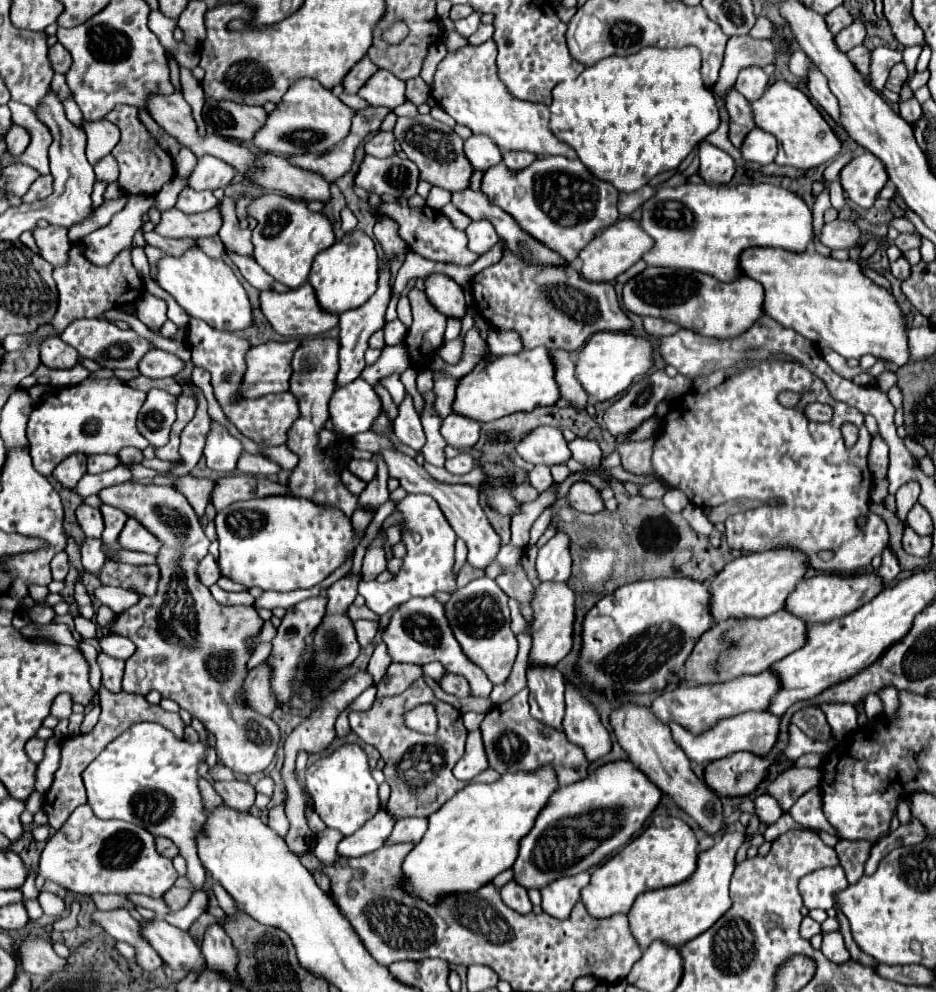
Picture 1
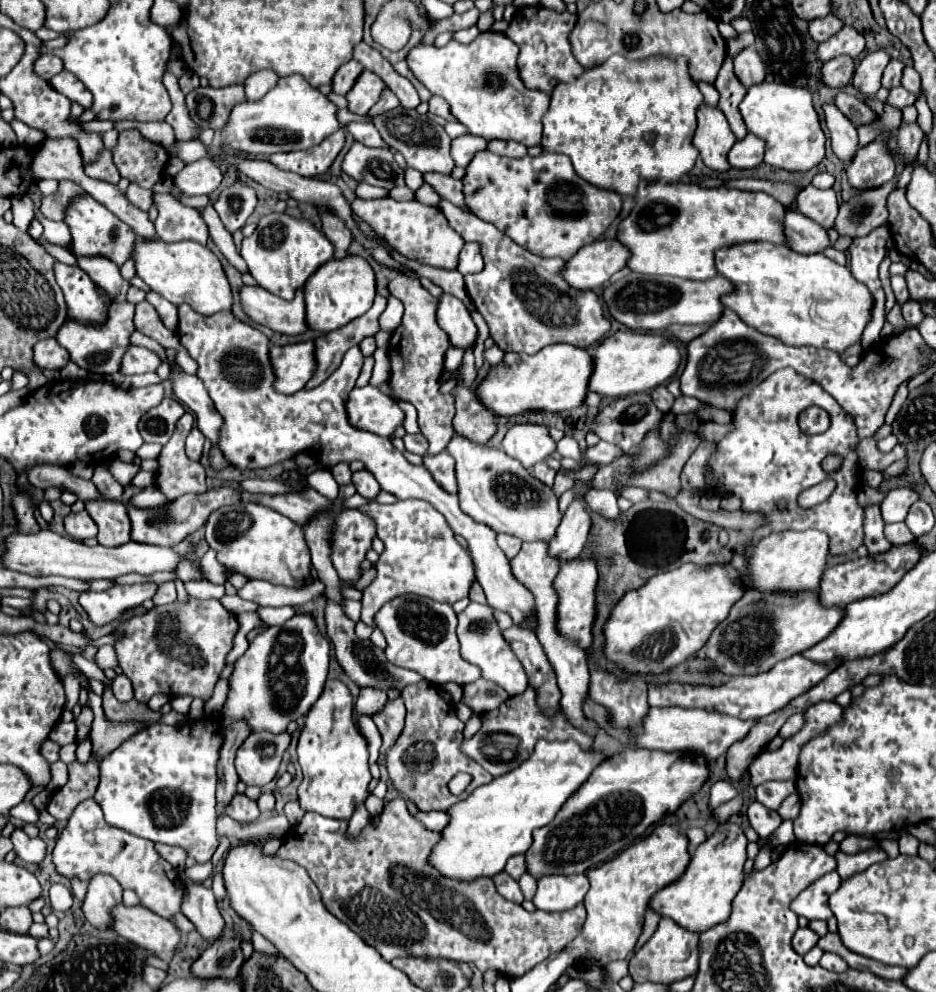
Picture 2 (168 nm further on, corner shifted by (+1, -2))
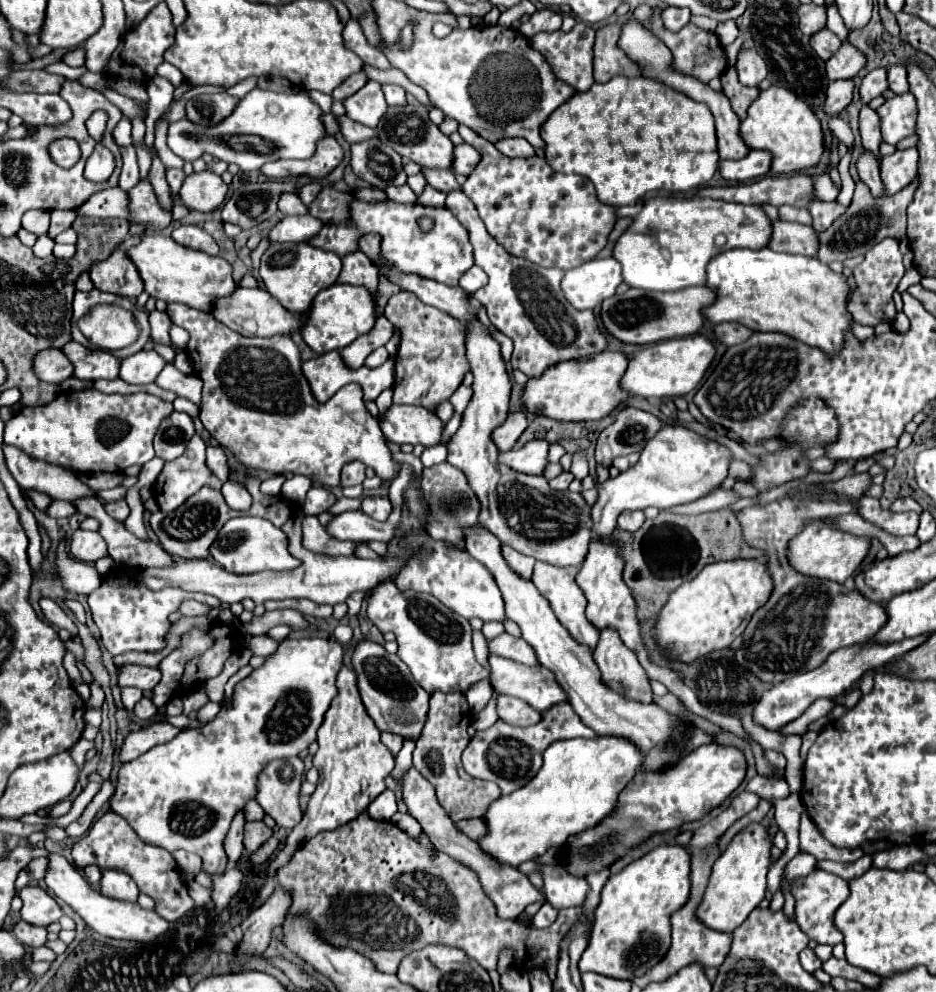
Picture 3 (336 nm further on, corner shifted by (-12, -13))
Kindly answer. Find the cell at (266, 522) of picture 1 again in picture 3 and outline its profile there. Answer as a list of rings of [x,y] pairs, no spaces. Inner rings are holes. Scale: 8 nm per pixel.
[[[234,517],[230,519],[218,533],[214,545],[210,547],[212,557],[216,563],[234,575],[250,575],[258,571],[286,571],[300,565],[298,559],[294,559],[288,553],[288,537],[282,529],[274,527],[270,521],[262,517]]]

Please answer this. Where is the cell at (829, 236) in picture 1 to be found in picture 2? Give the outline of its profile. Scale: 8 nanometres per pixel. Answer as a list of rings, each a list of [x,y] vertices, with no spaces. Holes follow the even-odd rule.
[[[787,210],[783,224],[787,234],[787,246],[793,248],[795,252],[815,254],[815,252],[823,252],[829,246],[827,230],[799,212]]]

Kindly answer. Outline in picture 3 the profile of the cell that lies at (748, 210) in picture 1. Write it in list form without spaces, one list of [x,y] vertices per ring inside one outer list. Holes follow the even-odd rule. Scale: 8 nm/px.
[[[656,197],[642,205],[630,227],[618,237],[612,257],[622,265],[622,281],[634,289],[678,291],[706,283],[708,261],[728,249],[764,249],[772,221],[752,205],[702,197]]]

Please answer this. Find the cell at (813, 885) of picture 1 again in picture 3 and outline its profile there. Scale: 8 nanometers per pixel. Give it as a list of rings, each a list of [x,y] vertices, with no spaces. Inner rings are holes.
[[[814,869],[808,877],[794,879],[790,885],[790,893],[796,899],[796,923],[810,939],[832,947],[836,943],[842,943],[842,933],[838,933],[838,929],[834,927],[834,913],[848,899],[848,893],[850,893],[848,883],[844,879],[840,879],[838,875],[826,873],[822,869]]]

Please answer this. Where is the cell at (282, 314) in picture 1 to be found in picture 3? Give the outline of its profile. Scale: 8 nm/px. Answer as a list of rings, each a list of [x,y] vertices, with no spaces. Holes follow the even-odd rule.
[[[236,287],[234,293],[230,293],[230,297],[218,297],[218,301],[214,301],[214,309],[210,311],[210,315],[242,333],[242,335],[250,335],[250,337],[274,337],[274,335],[288,335],[292,331],[298,331],[302,327],[304,315],[292,315],[288,313],[268,291],[262,289],[244,289],[244,287]]]

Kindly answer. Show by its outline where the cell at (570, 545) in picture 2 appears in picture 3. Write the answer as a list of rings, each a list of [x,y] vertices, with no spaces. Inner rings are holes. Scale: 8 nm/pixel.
[[[682,425],[662,427],[656,437],[646,443],[636,465],[598,487],[600,497],[598,503],[592,507],[592,533],[598,537],[610,537],[616,527],[618,515],[624,511],[646,507],[670,509],[710,495],[728,477],[728,467],[732,459],[734,457],[730,449],[716,439],[700,435]]]

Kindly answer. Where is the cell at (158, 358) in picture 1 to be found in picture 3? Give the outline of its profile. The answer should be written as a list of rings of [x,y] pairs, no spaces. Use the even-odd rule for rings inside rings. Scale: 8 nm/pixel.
[[[140,351],[124,359],[120,375],[128,383],[154,383],[166,361],[156,351]]]

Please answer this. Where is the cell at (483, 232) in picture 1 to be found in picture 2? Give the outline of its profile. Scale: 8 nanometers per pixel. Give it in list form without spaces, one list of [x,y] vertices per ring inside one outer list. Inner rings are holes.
[[[467,242],[459,254],[459,266],[457,270],[461,274],[475,274],[483,268],[483,256],[481,256],[481,246],[477,246],[475,242]]]

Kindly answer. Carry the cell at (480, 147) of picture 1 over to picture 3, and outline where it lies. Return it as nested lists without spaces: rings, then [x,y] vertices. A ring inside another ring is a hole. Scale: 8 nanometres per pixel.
[[[462,143],[462,145],[456,145],[454,147],[454,165],[452,165],[452,171],[458,173],[458,175],[470,175],[472,169],[478,165],[480,161],[480,155],[474,147],[470,147],[468,143]]]

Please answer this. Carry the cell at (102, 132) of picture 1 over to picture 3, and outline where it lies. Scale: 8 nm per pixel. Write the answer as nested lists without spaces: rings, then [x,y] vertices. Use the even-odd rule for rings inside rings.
[[[256,87],[240,99],[234,113],[230,113],[226,121],[220,121],[214,127],[194,125],[188,119],[174,121],[168,129],[168,147],[174,155],[184,159],[186,175],[192,171],[192,161],[200,159],[204,153],[226,163],[236,163],[240,171],[250,173],[258,171],[268,161],[312,157],[316,141],[326,135],[320,115],[320,107],[308,97],[306,91],[274,93]]]

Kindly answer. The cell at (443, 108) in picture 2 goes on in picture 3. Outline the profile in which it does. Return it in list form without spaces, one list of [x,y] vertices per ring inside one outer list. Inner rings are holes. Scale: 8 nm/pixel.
[[[460,125],[462,139],[480,153],[480,165],[474,167],[462,191],[470,197],[480,213],[488,233],[510,253],[542,267],[574,269],[596,257],[616,223],[614,207],[602,205],[594,193],[594,185],[586,177],[562,175],[550,169],[546,159],[534,155],[528,159],[510,159]]]

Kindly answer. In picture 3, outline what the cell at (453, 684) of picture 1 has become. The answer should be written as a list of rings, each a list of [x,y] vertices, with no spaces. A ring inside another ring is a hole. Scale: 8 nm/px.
[[[500,695],[498,697],[498,717],[516,727],[530,727],[542,719],[542,713],[526,705],[526,701],[522,699]]]

